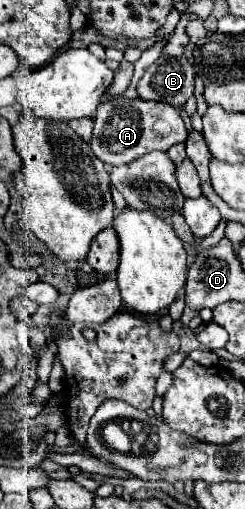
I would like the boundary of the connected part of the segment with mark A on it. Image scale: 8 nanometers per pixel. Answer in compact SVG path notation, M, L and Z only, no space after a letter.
M114 98L100 104L94 116L94 134L90 140L92 152L110 166L128 164L152 150L166 152L170 146L184 142L188 130L180 118L180 112L164 102L146 102L146 100L128 100Z

